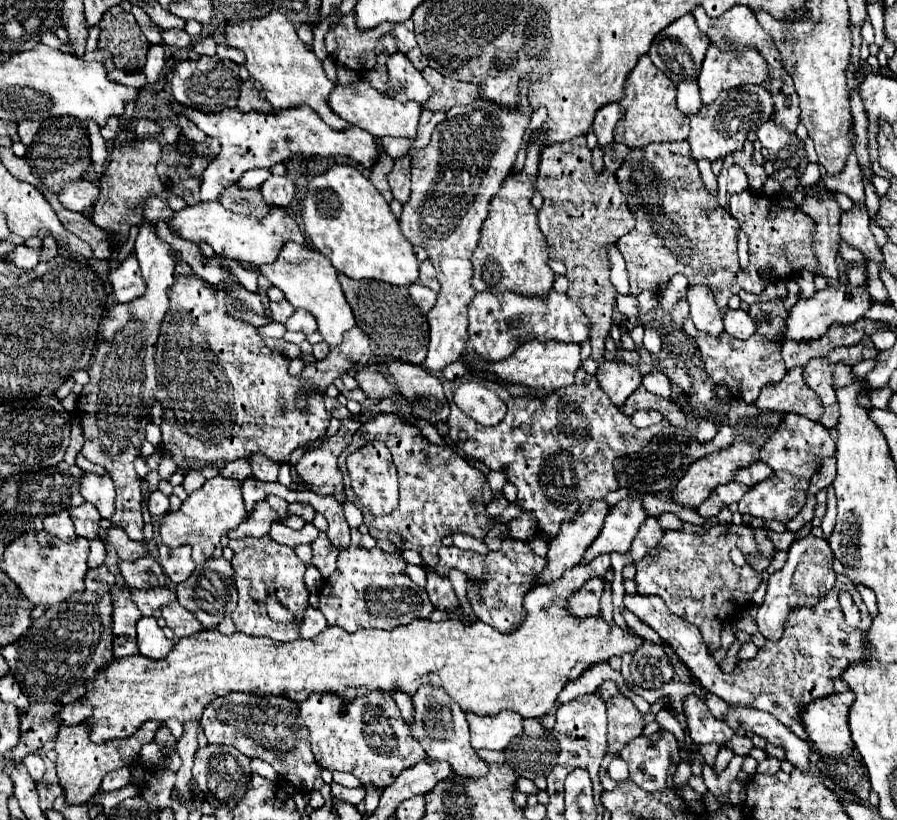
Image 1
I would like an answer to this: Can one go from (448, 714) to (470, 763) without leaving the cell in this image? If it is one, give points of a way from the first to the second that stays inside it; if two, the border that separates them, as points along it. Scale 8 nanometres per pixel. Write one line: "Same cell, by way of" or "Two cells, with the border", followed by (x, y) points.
Same cell, by way of (452, 737)

